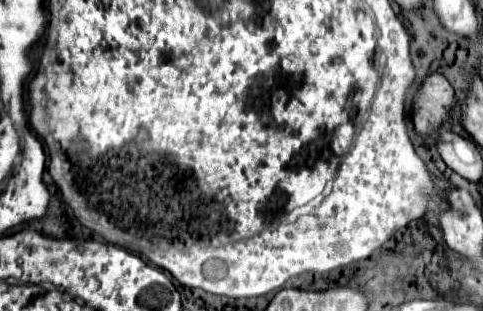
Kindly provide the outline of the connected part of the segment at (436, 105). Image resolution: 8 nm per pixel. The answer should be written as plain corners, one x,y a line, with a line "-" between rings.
439,72
429,74
413,98
413,124
419,134
437,130
453,106
455,94
451,84

